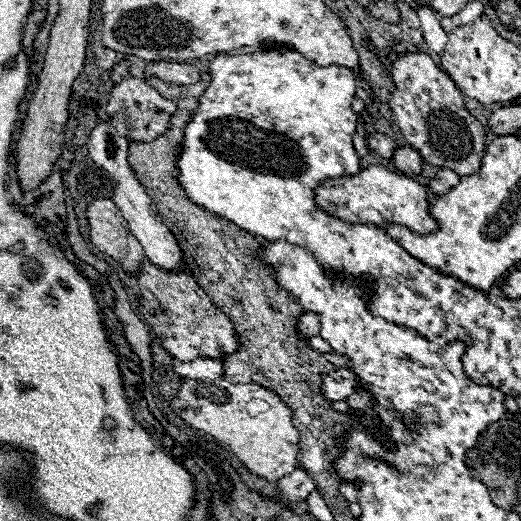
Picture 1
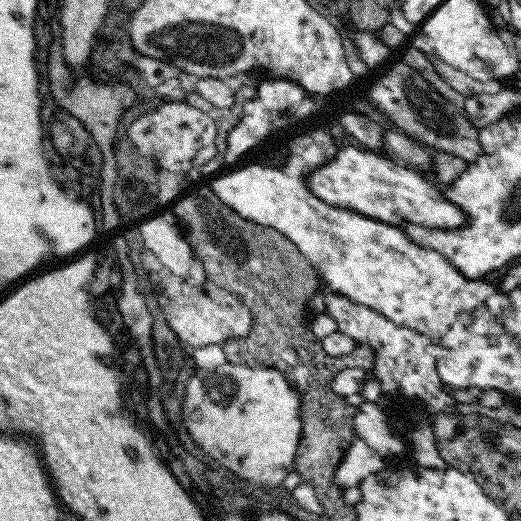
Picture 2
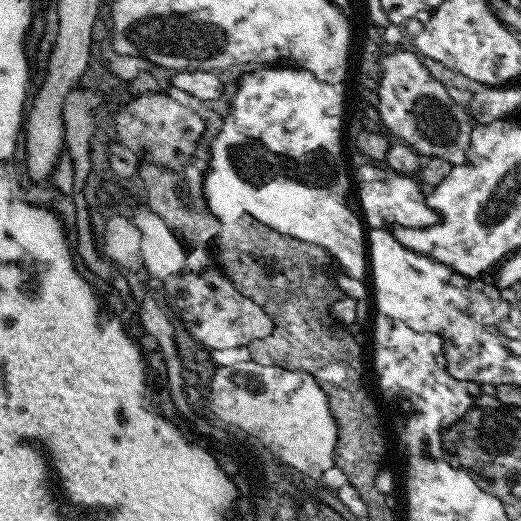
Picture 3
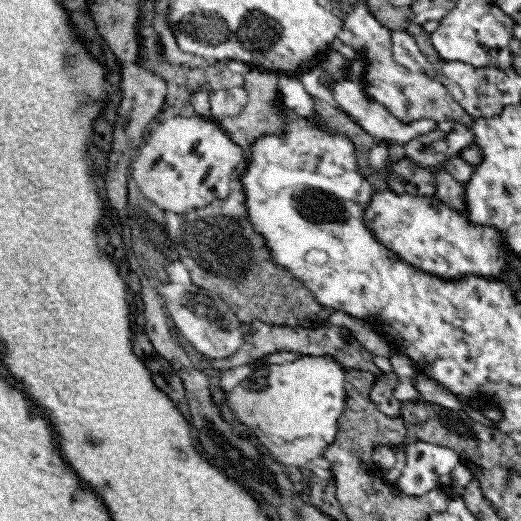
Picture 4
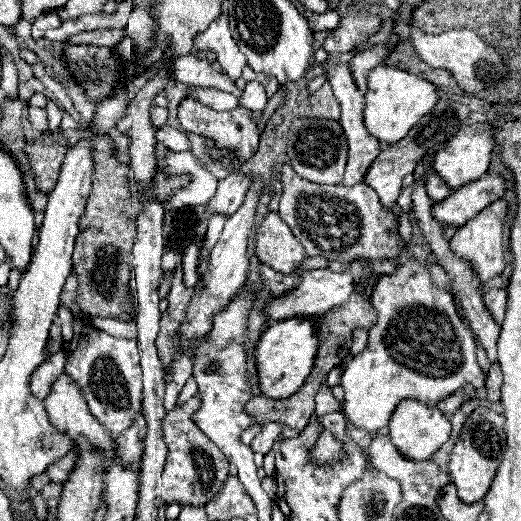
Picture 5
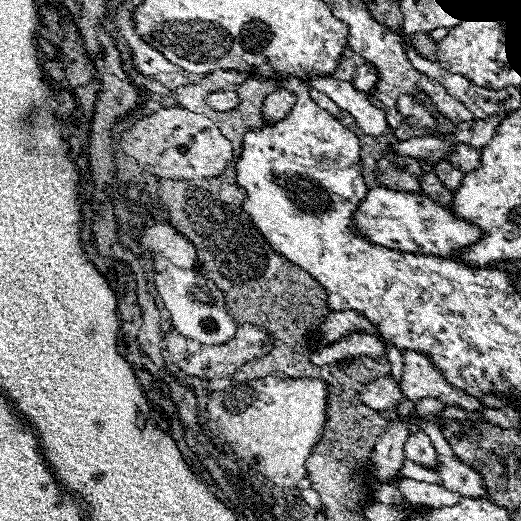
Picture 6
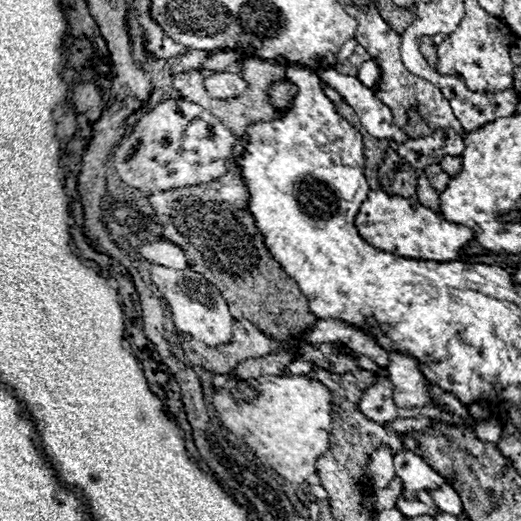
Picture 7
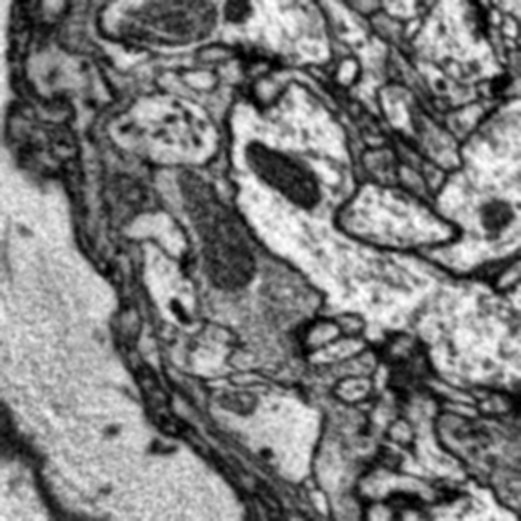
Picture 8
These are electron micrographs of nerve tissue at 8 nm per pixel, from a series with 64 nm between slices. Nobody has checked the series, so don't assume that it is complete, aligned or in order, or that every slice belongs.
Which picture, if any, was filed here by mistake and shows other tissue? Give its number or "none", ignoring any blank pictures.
5

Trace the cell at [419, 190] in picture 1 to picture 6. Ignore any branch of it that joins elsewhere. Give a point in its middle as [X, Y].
[404, 221]

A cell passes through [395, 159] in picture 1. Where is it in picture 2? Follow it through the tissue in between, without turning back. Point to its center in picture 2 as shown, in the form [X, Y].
[401, 147]

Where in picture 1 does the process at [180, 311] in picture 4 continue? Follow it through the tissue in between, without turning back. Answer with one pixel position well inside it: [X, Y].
[106, 147]

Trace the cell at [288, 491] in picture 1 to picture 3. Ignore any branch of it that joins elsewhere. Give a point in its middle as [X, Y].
[334, 479]

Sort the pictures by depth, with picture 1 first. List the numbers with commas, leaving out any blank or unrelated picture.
1, 3, 2, 8, 6, 7, 4

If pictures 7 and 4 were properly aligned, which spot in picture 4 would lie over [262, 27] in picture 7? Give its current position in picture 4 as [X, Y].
[256, 36]

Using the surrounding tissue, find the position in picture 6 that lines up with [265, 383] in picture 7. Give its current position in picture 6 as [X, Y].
[272, 384]

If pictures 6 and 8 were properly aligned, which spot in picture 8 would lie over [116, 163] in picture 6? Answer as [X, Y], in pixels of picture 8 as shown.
[114, 162]

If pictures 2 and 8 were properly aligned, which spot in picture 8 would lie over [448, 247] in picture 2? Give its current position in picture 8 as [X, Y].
[436, 254]

